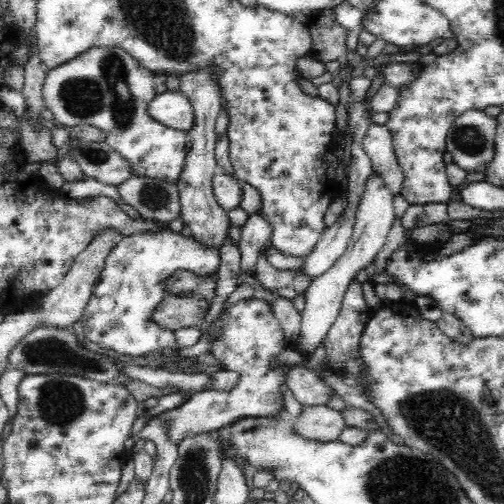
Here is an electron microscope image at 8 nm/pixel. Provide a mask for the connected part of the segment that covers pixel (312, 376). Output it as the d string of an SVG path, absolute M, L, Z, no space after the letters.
M302 366L288 367L286 383L288 389L303 407L326 406L336 391L328 386L313 370Z

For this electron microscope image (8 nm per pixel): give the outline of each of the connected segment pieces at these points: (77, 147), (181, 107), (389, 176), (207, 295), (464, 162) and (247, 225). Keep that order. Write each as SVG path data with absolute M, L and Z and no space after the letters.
M68 136L66 143L69 147L66 157L70 157L85 176L90 176L102 184L118 186L133 175L130 163L124 161L105 141L85 142Z
M165 91L150 100L148 114L154 121L176 130L190 130L193 126L193 110L182 91Z
M374 122L367 126L366 134L362 138L362 148L371 160L374 172L383 176L386 188L393 196L402 192L404 177L393 149L393 136L385 124Z
M177 271L170 278L166 279L165 290L169 295L179 297L180 295L190 295L194 301L205 310L205 316L209 308L212 308L218 293L218 272L202 277L191 274L188 271Z
M467 110L450 126L445 138L445 150L452 155L452 162L468 174L480 172L485 174L487 164L495 155L496 119L480 110Z
M257 213L250 214L240 228L239 254L241 257L241 273L252 276L258 268L258 258L261 254L261 247L264 247L272 236L272 227L264 217Z

